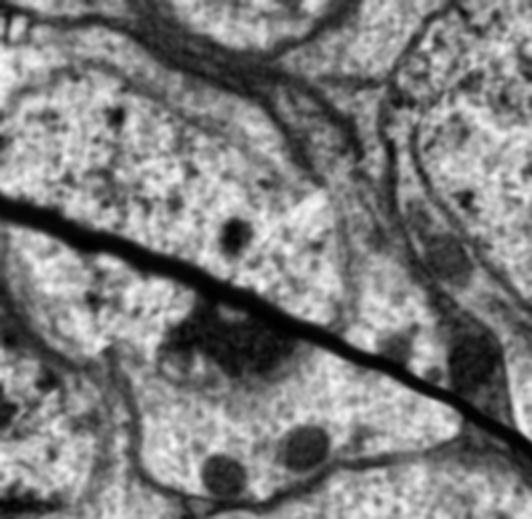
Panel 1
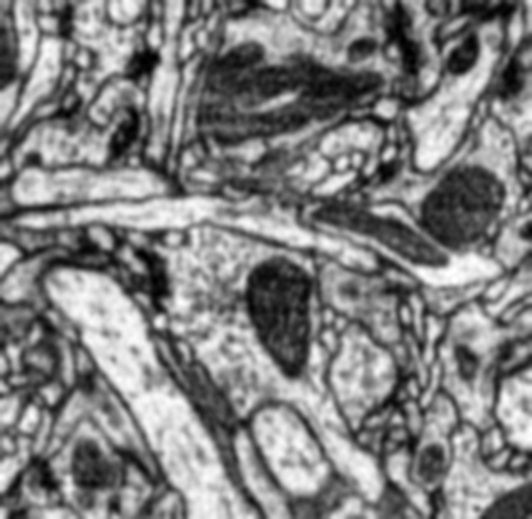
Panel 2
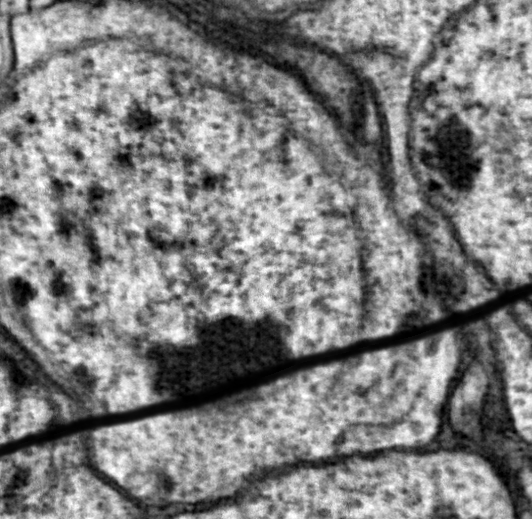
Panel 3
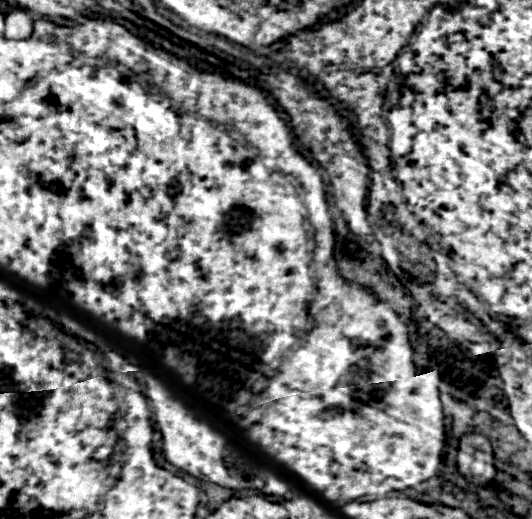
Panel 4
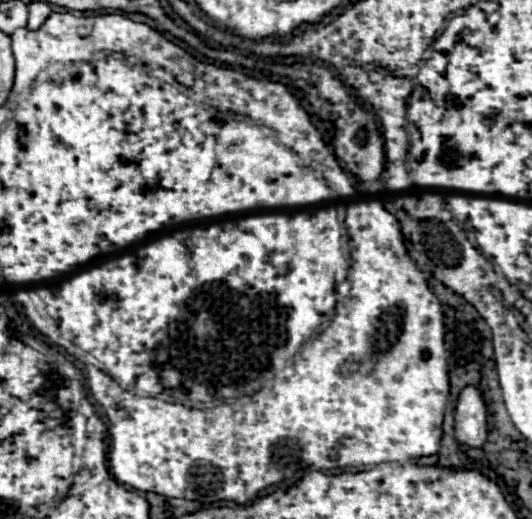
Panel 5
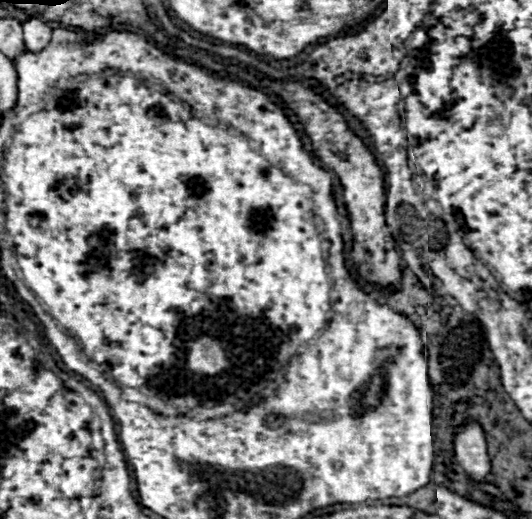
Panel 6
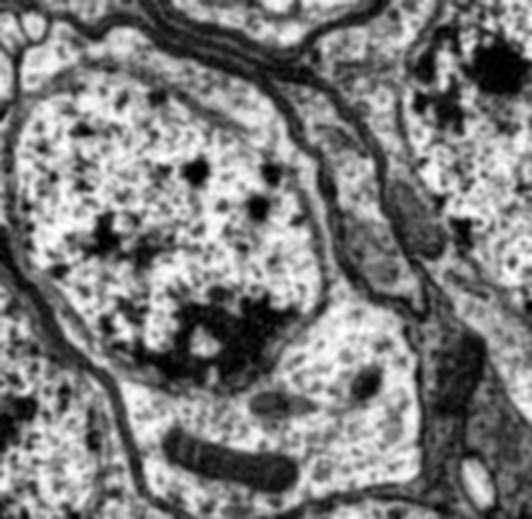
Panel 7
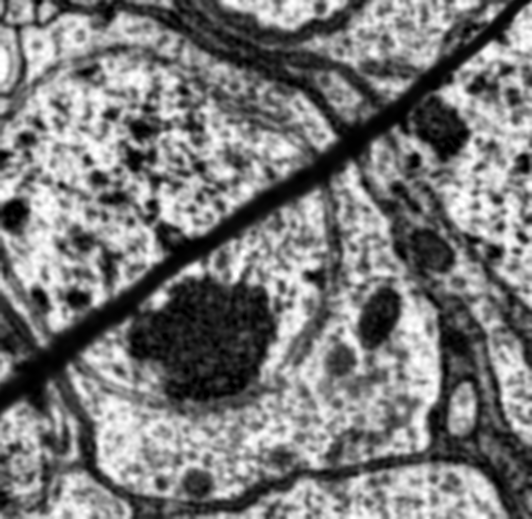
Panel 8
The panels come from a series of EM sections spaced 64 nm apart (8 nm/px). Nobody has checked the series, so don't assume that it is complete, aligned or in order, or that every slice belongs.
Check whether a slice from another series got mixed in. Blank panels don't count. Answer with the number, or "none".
2

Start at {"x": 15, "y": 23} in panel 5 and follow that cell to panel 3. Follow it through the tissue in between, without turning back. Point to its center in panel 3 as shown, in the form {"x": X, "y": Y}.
{"x": 14, "y": 0}

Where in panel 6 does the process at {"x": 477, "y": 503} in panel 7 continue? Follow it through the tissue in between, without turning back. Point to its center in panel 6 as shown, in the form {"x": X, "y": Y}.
{"x": 471, "y": 448}

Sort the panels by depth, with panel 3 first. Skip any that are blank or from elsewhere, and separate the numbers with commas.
3, 8, 5, 1, 4, 6, 7

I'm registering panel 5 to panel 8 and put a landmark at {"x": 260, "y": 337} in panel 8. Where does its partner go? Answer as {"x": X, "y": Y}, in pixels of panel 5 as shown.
{"x": 273, "y": 340}

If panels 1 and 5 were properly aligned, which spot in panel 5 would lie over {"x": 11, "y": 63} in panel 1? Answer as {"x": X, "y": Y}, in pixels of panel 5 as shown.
{"x": 31, "y": 54}

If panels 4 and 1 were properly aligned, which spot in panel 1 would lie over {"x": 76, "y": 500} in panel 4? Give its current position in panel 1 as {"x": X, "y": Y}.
{"x": 72, "y": 496}

